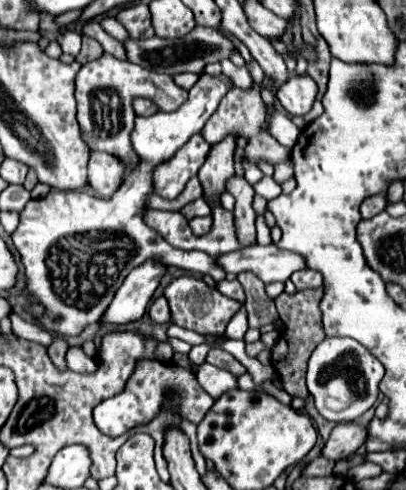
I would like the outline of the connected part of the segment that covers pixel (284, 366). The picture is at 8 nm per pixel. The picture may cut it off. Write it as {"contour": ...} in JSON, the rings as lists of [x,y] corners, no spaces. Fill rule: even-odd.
{"contour":[[[306,289],[306,291],[298,291],[294,295],[282,293],[274,299],[280,319],[286,325],[286,331],[278,338],[272,350],[272,365],[280,373],[282,387],[292,397],[302,397],[302,399],[308,397],[306,363],[308,363],[314,347],[318,347],[318,343],[322,343],[322,339],[326,339],[324,329],[322,329],[322,321],[320,321],[320,309],[318,309],[320,299],[322,299],[322,289]]]}

